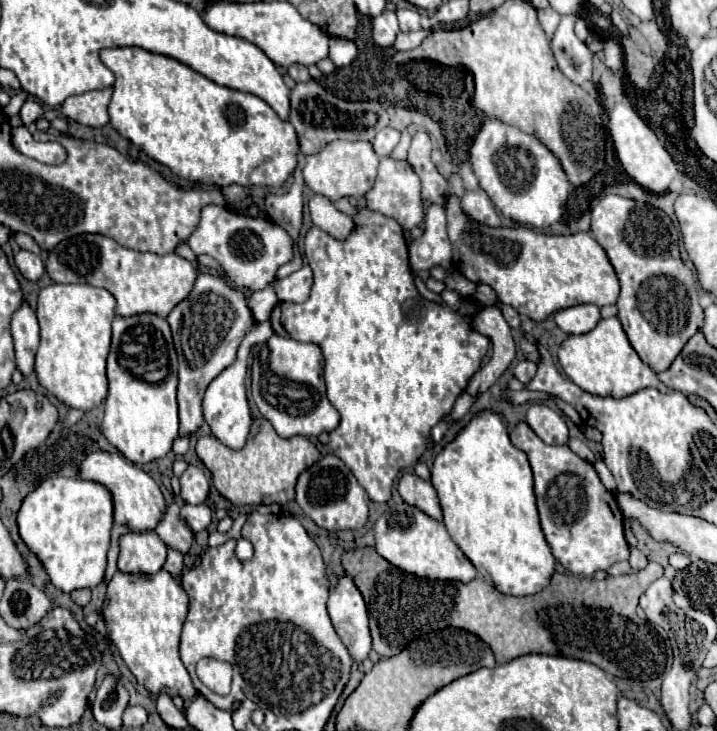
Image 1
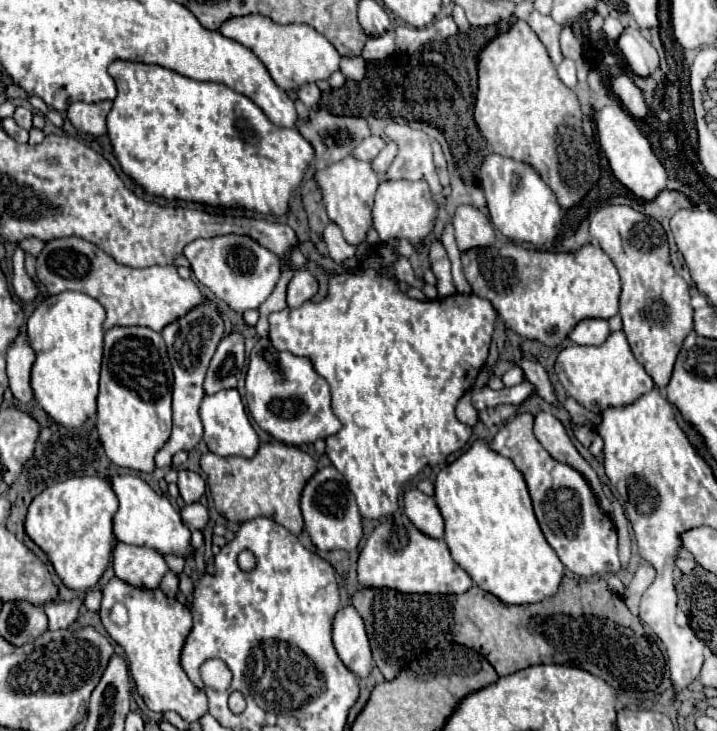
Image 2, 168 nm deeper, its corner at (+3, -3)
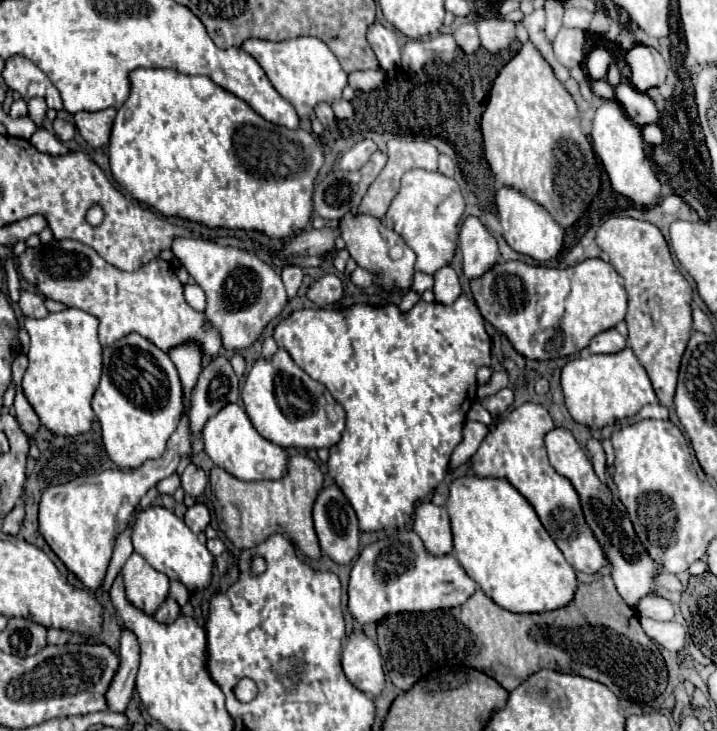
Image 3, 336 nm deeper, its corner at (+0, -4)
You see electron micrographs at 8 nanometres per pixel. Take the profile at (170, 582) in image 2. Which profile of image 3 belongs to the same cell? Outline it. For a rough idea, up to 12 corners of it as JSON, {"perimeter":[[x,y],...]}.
{"perimeter":[[168,595],[154,613],[156,621],[170,623],[180,615],[180,605]]}

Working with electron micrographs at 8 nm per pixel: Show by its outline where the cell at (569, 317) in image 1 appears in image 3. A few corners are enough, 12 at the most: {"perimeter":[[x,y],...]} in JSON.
{"perimeter":[[616,329],[594,335],[590,353],[616,353],[626,341]]}

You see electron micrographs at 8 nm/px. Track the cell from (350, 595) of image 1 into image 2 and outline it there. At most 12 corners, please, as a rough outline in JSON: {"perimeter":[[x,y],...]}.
{"perimeter":[[353,606],[333,620],[341,662],[367,678],[375,666],[365,624]]}

